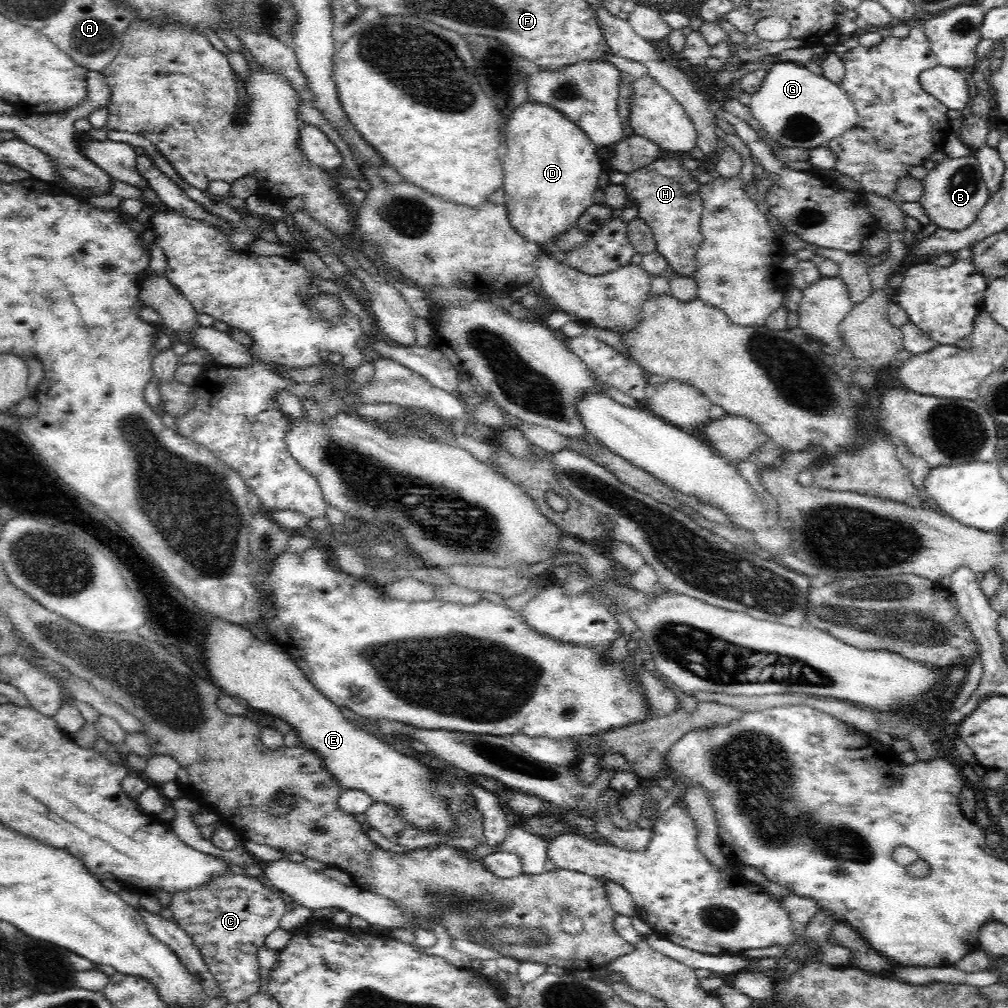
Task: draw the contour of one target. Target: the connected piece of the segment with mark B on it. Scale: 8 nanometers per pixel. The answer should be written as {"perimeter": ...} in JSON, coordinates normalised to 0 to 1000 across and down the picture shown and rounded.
{"perimeter":[[[965,153],[953,157],[937,157],[922,169],[915,182],[916,191],[912,198],[913,202],[930,226],[938,228],[960,226],[970,216],[973,207],[983,195],[980,185],[974,177],[972,162]]]}

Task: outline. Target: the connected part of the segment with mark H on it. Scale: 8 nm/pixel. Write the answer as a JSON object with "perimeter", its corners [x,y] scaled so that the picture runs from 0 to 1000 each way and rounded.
{"perimeter":[[[653,157],[647,163],[623,172],[618,184],[626,203],[633,206],[632,214],[646,226],[652,248],[665,266],[675,274],[688,274],[691,264],[690,251],[697,239],[697,200],[693,191],[696,183],[685,173],[685,169],[677,166],[677,159]]]}

